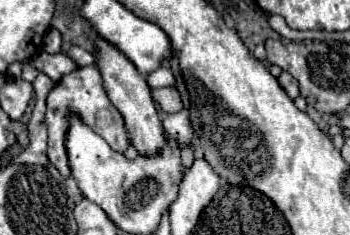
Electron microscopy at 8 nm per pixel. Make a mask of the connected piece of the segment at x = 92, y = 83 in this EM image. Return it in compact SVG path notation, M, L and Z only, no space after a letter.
M84 66L76 68L74 72L66 74L54 90L46 98L46 128L48 128L48 160L52 166L58 168L58 172L68 178L70 168L68 168L68 156L66 156L66 132L70 128L70 116L78 116L86 126L90 126L98 136L106 138L110 148L116 152L126 152L128 148L128 134L124 128L124 120L120 112L110 104L106 92L104 92L104 82L100 76L100 70L96 66Z

